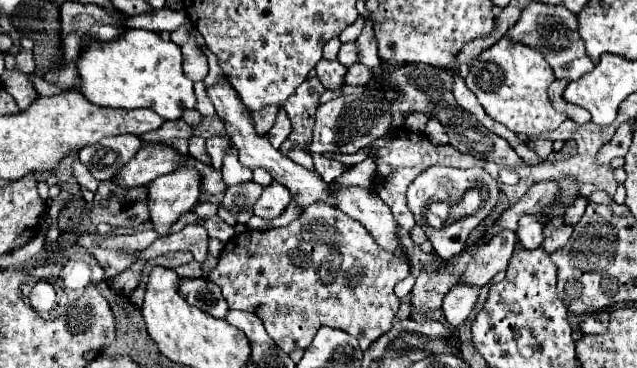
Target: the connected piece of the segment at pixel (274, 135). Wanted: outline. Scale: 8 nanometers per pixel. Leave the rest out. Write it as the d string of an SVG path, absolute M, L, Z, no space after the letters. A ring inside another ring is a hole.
M280 109L278 111L278 117L276 117L276 123L274 123L274 127L268 131L268 137L270 137L270 143L278 149L280 147L280 143L290 135L290 131L292 131L292 123L290 123L290 117L288 117L288 113L284 111L284 109Z

